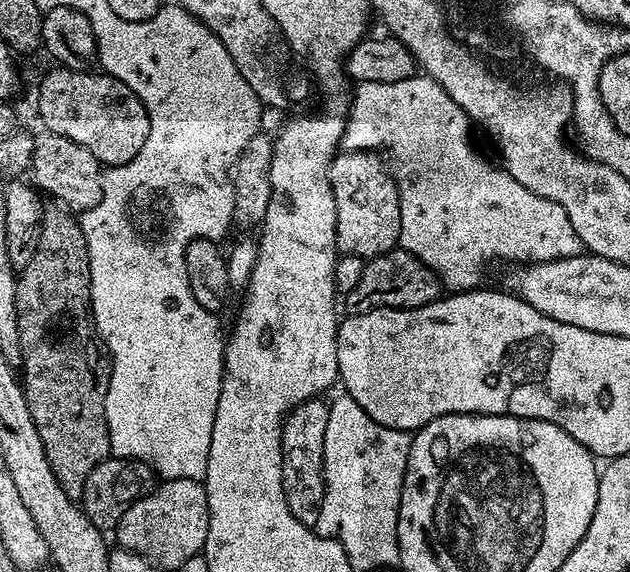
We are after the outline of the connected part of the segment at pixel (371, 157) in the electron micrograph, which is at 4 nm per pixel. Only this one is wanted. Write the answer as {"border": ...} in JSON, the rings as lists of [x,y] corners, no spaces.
{"border":[[[351,150],[333,157],[329,179],[333,182],[335,193],[337,250],[342,255],[354,255],[368,261],[398,246],[401,237],[401,210],[397,180],[394,172],[381,164],[380,158],[380,154],[372,151]]]}

